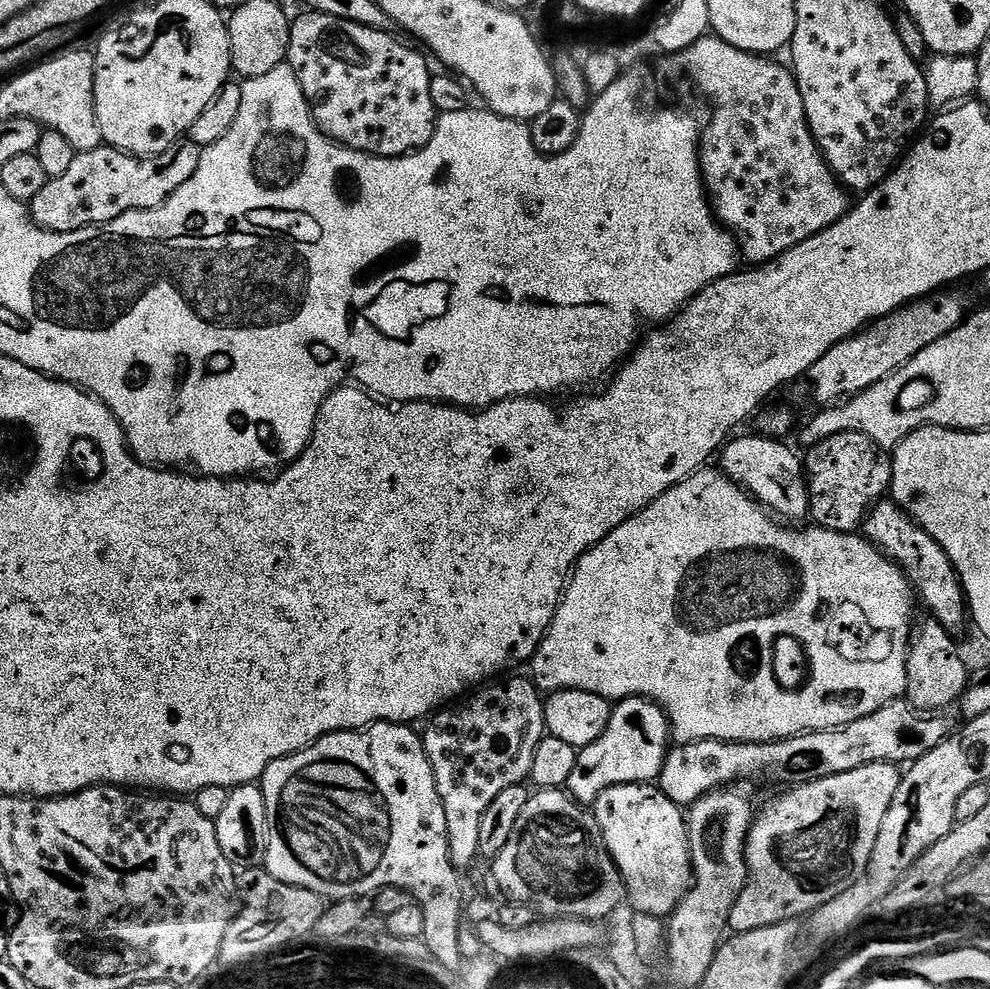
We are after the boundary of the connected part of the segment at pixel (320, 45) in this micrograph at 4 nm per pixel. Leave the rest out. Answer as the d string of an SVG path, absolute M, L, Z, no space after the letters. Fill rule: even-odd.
M308 10L305 13L297 20L295 17L292 24L286 63L294 70L321 132L337 144L371 156L406 156L417 148L426 147L436 133L438 111L431 98L434 72L424 61L425 53L407 48L392 37L391 31L374 30L321 12Z

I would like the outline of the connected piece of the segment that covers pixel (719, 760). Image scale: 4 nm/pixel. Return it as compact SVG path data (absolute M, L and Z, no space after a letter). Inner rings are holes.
M901 698L892 704L882 706L882 710L874 710L874 714L866 714L866 718L858 718L858 722L850 722L841 728L831 728L825 732L804 732L800 736L791 736L788 740L769 740L763 744L734 744L727 740L699 740L697 744L676 744L669 751L660 771L658 787L675 804L691 806L703 796L709 796L717 788L735 785L735 780L777 780L780 786L808 784L811 780L830 778L834 774L846 774L850 770L858 770L858 766L871 764L911 765L912 761L930 754L930 750L938 747L950 735L950 727L940 714L925 714Z

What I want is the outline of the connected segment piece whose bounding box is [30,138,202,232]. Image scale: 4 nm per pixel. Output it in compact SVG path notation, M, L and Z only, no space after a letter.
M190 138L181 139L170 150L166 150L161 156L145 158L143 156L131 156L120 148L101 146L89 152L77 152L70 170L61 176L53 176L46 186L42 186L38 198L30 202L30 215L35 224L42 228L49 228L51 232L73 232L109 224L114 218L118 218L127 212L138 210L150 210L162 206L162 202L169 200L178 190L178 186L186 186L190 178L194 178L194 170L198 170L201 148Z

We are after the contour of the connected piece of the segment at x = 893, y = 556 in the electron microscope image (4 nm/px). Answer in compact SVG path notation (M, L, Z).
M885 498L873 504L868 511L868 517L864 520L862 532L888 559L896 561L904 569L904 575L914 585L914 592L919 603L921 600L932 611L929 612L931 619L937 620L946 631L953 634L959 633L959 628L963 626L964 620L966 624L966 617L969 615L968 606L964 599L964 587L961 586L960 577L952 568L946 550L942 550L942 546L938 546L938 542L934 542L934 538L930 538L930 534L924 532L923 526L915 524L912 518L898 507L895 500Z

